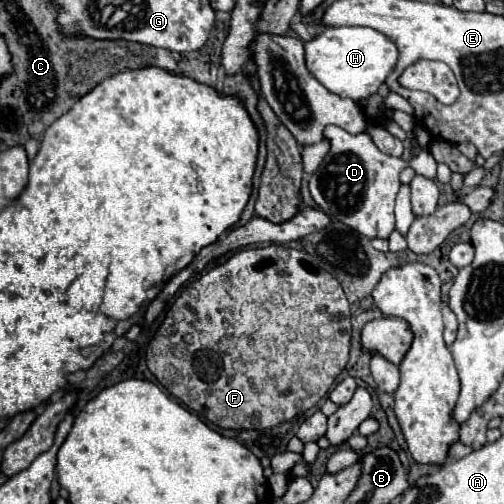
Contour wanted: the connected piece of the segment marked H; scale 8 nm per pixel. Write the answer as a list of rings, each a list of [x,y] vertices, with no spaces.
[[[327,27],[305,43],[309,71],[331,91],[353,101],[373,95],[395,69],[399,49],[393,39],[371,27]]]

